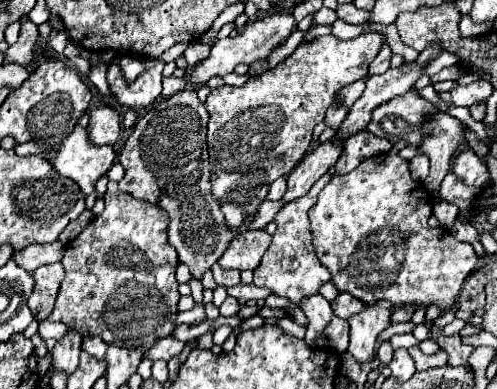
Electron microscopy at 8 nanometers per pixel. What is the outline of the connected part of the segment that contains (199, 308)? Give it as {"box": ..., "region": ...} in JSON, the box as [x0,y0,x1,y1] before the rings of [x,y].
{"box":[177,305,207,325],"region":[[[195,305],[193,309],[189,309],[185,313],[177,313],[177,325],[181,325],[181,323],[201,323],[205,319],[207,319],[205,305]]]}

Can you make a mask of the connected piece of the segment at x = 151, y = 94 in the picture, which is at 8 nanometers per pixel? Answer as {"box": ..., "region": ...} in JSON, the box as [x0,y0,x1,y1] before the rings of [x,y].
{"box":[107,63,163,109],"region":[[[157,63],[155,67],[141,73],[133,83],[127,85],[121,71],[115,65],[111,65],[107,71],[107,81],[121,105],[131,109],[143,109],[161,95],[161,71],[163,63]]]}

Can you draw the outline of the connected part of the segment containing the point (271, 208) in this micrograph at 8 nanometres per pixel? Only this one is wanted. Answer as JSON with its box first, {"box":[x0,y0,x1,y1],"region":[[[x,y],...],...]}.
{"box":[251,199,283,229],"region":[[[279,199],[279,201],[263,201],[263,203],[259,205],[259,211],[257,211],[255,221],[251,223],[251,229],[263,229],[269,221],[275,219],[275,213],[277,213],[281,207],[283,207],[283,201],[281,201],[281,199]]]}

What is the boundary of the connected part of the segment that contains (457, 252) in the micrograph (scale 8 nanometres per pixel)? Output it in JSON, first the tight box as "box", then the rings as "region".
{"box":[309,155,479,311],"region":[[[379,155],[379,157],[369,157],[365,161],[361,161],[361,165],[357,169],[353,169],[351,173],[347,175],[333,175],[333,179],[329,181],[329,185],[319,193],[319,199],[317,203],[309,209],[309,221],[311,221],[311,233],[313,233],[313,245],[315,245],[315,251],[317,251],[317,257],[319,261],[329,269],[331,273],[331,281],[335,283],[335,287],[339,291],[347,291],[351,293],[353,297],[361,299],[365,305],[375,305],[379,301],[389,301],[393,307],[419,307],[419,305],[437,305],[441,311],[447,311],[453,307],[455,303],[455,297],[465,281],[465,277],[477,269],[477,263],[479,263],[479,257],[475,253],[475,249],[469,245],[469,243],[461,243],[457,241],[447,229],[433,229],[427,225],[427,219],[431,217],[431,195],[427,193],[427,189],[423,189],[421,183],[413,181],[411,179],[411,173],[409,173],[409,167],[407,167],[407,161],[403,161],[399,155]]]}

